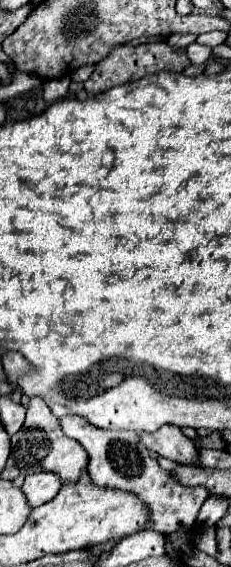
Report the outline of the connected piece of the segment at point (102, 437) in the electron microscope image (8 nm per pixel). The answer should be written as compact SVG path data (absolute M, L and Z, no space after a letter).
M61 416L59 418L63 432L83 444L89 454L87 472L93 482L99 486L111 486L135 492L143 502L147 502L151 510L151 528L161 534L171 534L179 526L193 526L197 520L199 506L209 496L209 490L203 486L189 488L183 484L175 484L169 472L161 470L151 452L139 442L139 434L131 430L107 430L89 424L83 416Z

